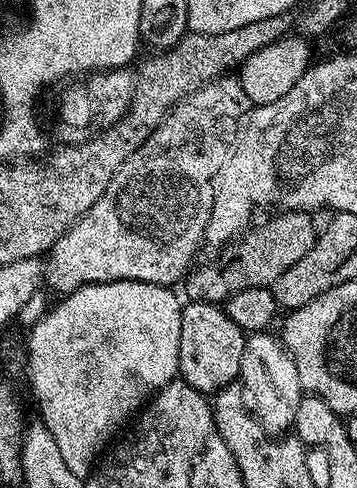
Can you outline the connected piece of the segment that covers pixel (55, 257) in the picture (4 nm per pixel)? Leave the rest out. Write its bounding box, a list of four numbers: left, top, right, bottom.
[43,78,250,294]

